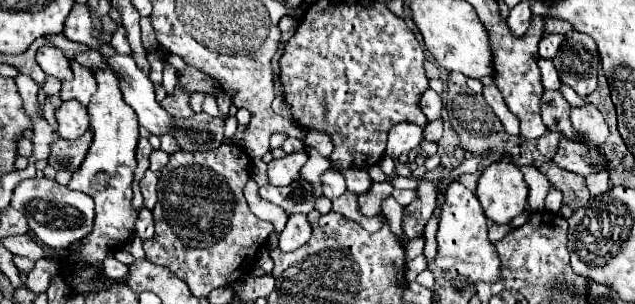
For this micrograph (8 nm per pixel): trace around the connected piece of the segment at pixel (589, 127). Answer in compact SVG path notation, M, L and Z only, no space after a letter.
M587 103L585 107L571 109L571 123L573 123L573 129L577 131L577 137L597 147L601 147L605 139L609 137L609 127L607 127L605 117L591 103Z

